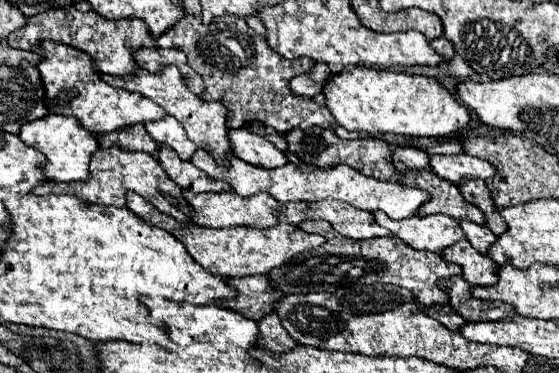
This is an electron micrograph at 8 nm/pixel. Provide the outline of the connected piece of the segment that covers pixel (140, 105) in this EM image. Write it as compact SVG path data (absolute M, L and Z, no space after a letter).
M55 41L41 43L43 59L37 65L45 91L47 91L47 107L51 113L59 115L73 115L79 123L91 133L109 133L127 129L133 125L145 125L149 121L161 121L165 117L165 109L157 103L141 97L139 93L131 93L125 89L115 89L101 81L101 73L95 69L93 59L71 45L61 45Z

